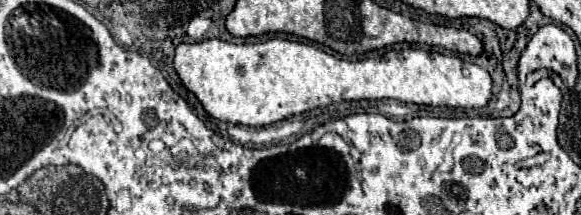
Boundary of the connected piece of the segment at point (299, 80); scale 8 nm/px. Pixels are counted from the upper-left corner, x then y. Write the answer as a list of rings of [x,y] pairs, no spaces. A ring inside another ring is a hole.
[[[209,38],[193,44],[179,44],[175,50],[175,70],[181,82],[191,90],[205,112],[217,120],[243,124],[243,126],[269,126],[289,116],[297,116],[315,108],[323,108],[339,102],[357,100],[383,100],[393,98],[399,102],[411,102],[417,106],[449,106],[449,108],[483,108],[491,98],[491,76],[485,68],[465,62],[459,56],[447,56],[441,52],[429,52],[421,48],[391,50],[379,58],[367,58],[359,62],[335,58],[311,44],[283,38],[271,38],[257,44],[231,44],[219,38]],[[259,56],[265,58],[263,66],[257,66]]]

